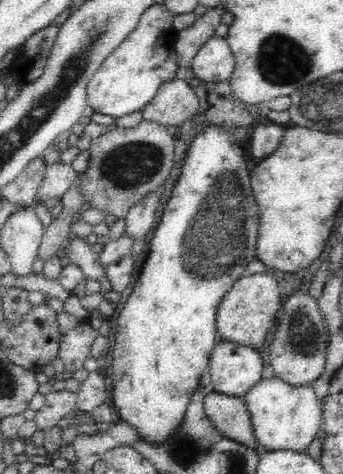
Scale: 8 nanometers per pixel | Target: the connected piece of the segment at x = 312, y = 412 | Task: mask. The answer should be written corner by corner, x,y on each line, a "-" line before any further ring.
273,376
256,382
243,400
246,402
254,436
261,446
270,450
306,453
322,425
322,407
311,386
292,386

